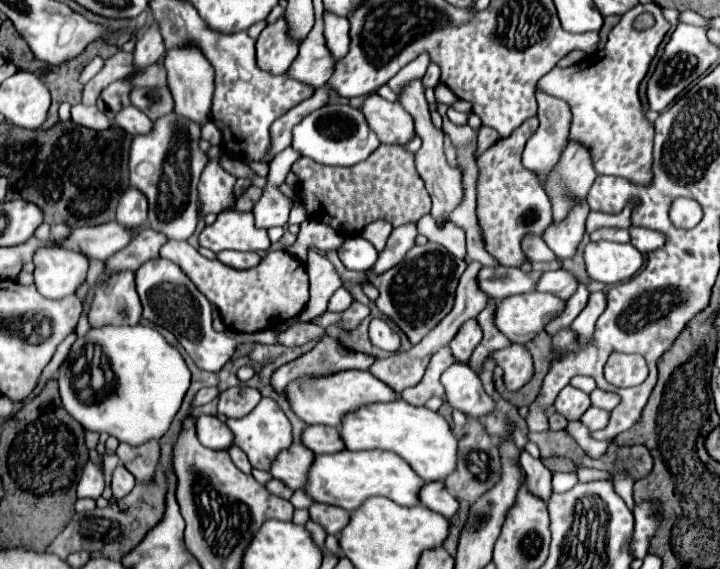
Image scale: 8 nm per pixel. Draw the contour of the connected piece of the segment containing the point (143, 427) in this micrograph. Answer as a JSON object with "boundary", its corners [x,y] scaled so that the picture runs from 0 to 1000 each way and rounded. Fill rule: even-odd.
{"boundary":[[[139,573],[125,576],[114,594],[100,608],[100,619],[92,626],[92,636],[81,647],[81,675],[86,710],[97,731],[103,731],[119,756],[147,759],[161,766],[167,777],[183,784],[200,780],[211,770],[225,770],[236,752],[239,735],[244,731],[253,699],[264,678],[264,650],[253,622],[236,608],[228,591],[208,573]],[[125,615],[142,619],[142,633],[153,633],[153,650],[161,664],[161,682],[150,696],[139,696],[131,710],[111,707],[100,678],[100,643],[106,633]]]}

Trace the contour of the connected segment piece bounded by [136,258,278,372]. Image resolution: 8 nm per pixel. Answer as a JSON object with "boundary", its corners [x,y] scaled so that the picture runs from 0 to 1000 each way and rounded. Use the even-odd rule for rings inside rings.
{"boundary":[[[214,453],[189,475],[189,510],[197,527],[200,559],[217,573],[236,580],[253,612],[264,622],[269,640],[286,654],[303,654],[322,629],[325,615],[336,605],[386,605],[381,580],[361,580],[350,587],[325,587],[319,580],[300,583],[294,576],[294,538],[289,524],[261,492],[261,485],[236,457]]]}

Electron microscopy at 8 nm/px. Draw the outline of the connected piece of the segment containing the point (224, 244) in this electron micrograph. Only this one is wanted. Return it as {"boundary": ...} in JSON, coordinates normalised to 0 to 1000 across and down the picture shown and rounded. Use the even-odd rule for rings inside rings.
{"boundary":[[[314,369],[303,376],[300,390],[278,408],[275,429],[300,446],[308,439],[369,443],[376,434],[369,404],[353,397],[350,373],[331,369]]]}

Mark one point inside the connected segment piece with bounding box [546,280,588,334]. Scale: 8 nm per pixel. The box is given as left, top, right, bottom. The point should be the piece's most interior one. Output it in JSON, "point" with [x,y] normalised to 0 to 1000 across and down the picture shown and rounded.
{"point":[797,534]}

